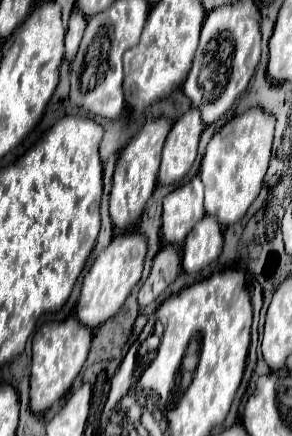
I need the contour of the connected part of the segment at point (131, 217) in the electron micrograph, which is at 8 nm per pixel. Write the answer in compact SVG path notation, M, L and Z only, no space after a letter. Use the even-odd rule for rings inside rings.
M165 117L147 121L141 127L141 131L131 139L131 143L123 149L123 153L119 155L119 161L115 165L115 175L113 175L113 189L109 195L109 211L111 211L111 219L113 219L115 227L121 231L137 227L139 217L157 185L161 149L163 149L169 129L171 129L171 121Z

